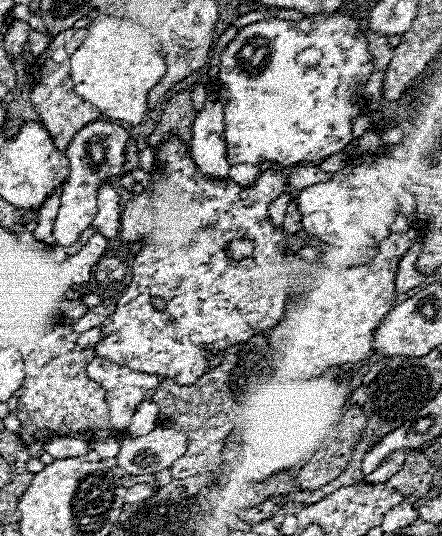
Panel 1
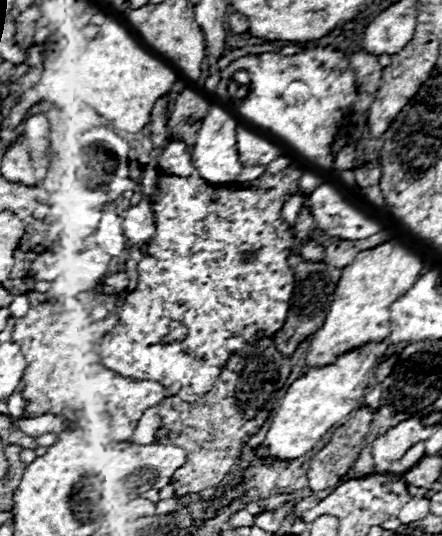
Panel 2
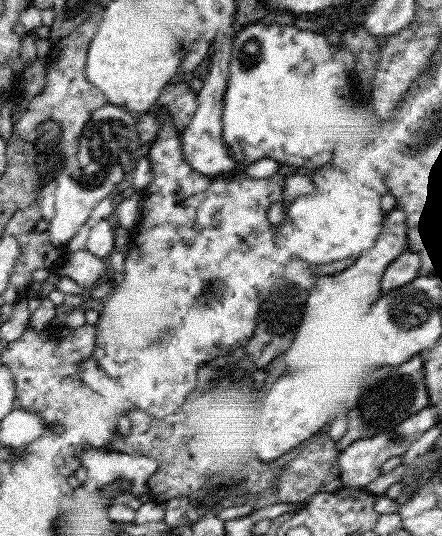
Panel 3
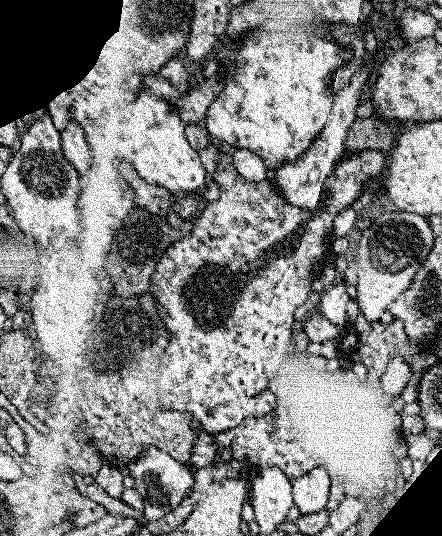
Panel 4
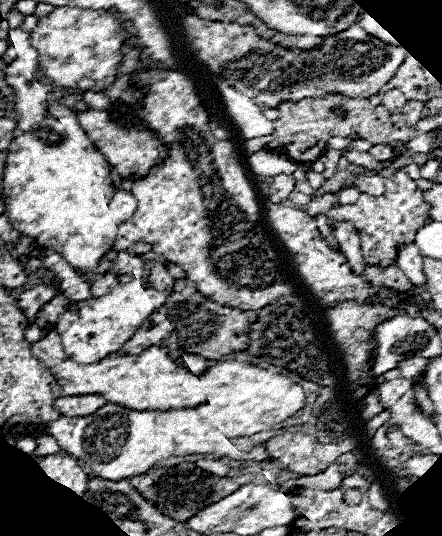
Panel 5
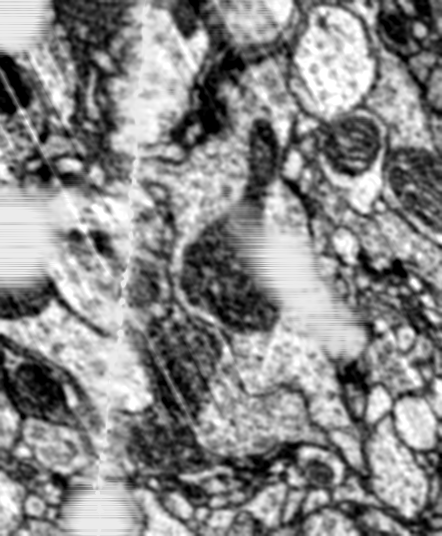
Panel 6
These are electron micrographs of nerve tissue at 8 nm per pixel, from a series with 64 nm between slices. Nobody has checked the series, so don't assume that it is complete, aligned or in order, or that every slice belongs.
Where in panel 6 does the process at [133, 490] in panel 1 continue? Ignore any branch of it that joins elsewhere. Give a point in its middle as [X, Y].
[295, 481]

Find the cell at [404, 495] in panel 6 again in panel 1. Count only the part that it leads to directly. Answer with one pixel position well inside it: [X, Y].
[71, 504]

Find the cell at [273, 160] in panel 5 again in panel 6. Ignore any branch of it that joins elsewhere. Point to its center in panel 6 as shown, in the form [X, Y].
[345, 245]

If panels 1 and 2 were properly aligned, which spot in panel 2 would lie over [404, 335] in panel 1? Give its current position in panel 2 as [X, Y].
[427, 316]

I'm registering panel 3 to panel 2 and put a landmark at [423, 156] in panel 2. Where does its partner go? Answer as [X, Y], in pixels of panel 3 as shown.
[414, 144]

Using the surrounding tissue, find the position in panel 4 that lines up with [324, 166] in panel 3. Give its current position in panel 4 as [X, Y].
[204, 127]

